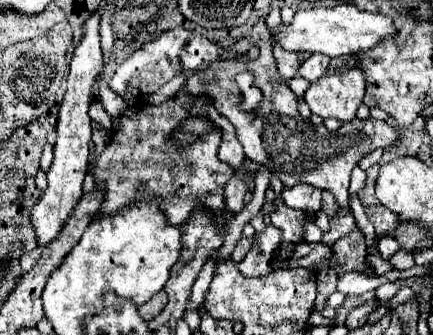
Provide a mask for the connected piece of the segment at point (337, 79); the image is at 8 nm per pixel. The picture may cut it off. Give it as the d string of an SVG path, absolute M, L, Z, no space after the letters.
M360 68L344 70L320 78L310 84L304 92L304 102L310 106L312 114L320 118L338 118L340 122L350 122L356 118L356 110L364 98L366 78Z

